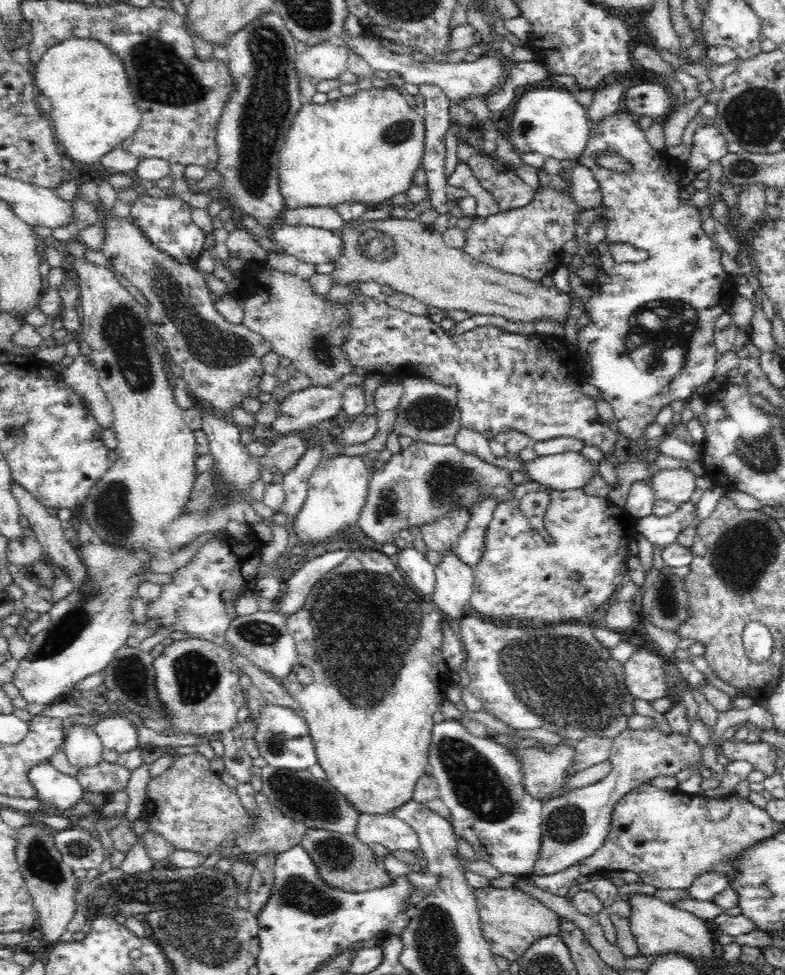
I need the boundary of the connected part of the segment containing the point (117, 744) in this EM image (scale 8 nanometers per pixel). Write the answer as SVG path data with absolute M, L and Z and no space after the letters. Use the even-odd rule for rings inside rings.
M125 712L108 714L108 717L96 722L92 729L101 739L103 748L116 751L118 755L139 748L139 738L134 724L127 719Z

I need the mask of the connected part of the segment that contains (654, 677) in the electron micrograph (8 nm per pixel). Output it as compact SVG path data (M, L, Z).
M636 649L624 662L624 681L630 694L648 702L664 698L669 685L665 661L662 655Z

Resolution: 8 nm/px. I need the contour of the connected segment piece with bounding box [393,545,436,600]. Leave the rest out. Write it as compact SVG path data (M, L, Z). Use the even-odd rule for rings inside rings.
M407 545L399 549L393 559L402 574L413 585L416 594L430 600L435 587L436 575L433 564L428 562L425 555L414 549L412 545Z

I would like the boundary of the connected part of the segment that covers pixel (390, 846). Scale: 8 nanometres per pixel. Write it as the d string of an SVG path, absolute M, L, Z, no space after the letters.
M359 813L355 835L355 838L368 846L382 845L390 852L407 850L420 854L420 842L415 830L393 814Z

